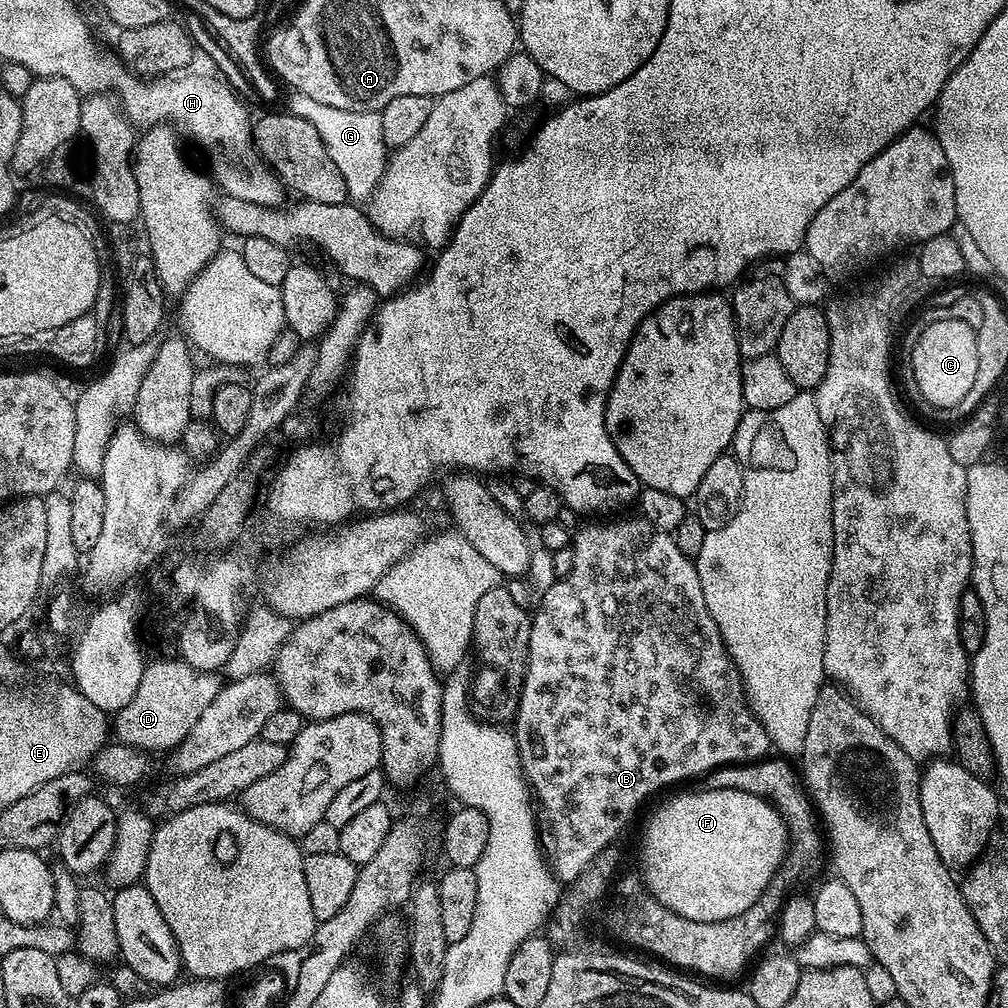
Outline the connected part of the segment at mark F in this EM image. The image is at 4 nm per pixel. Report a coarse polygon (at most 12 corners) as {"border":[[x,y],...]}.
{"border":[[746,790],[652,812],[645,888],[690,922],[750,910],[790,829]]}

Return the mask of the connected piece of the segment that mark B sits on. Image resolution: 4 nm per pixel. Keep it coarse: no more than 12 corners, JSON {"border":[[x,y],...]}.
{"border":[[585,523],[514,717],[552,875],[763,760],[693,557]]}

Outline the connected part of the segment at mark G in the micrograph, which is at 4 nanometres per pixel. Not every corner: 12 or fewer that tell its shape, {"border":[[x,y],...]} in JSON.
{"border":[[292,92],[318,130],[349,201],[371,200],[390,155],[379,112]]}

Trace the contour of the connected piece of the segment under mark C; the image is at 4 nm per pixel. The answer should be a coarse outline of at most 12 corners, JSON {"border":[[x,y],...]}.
{"border":[[934,322],[910,351],[926,402],[958,406],[978,374],[976,330]]}

